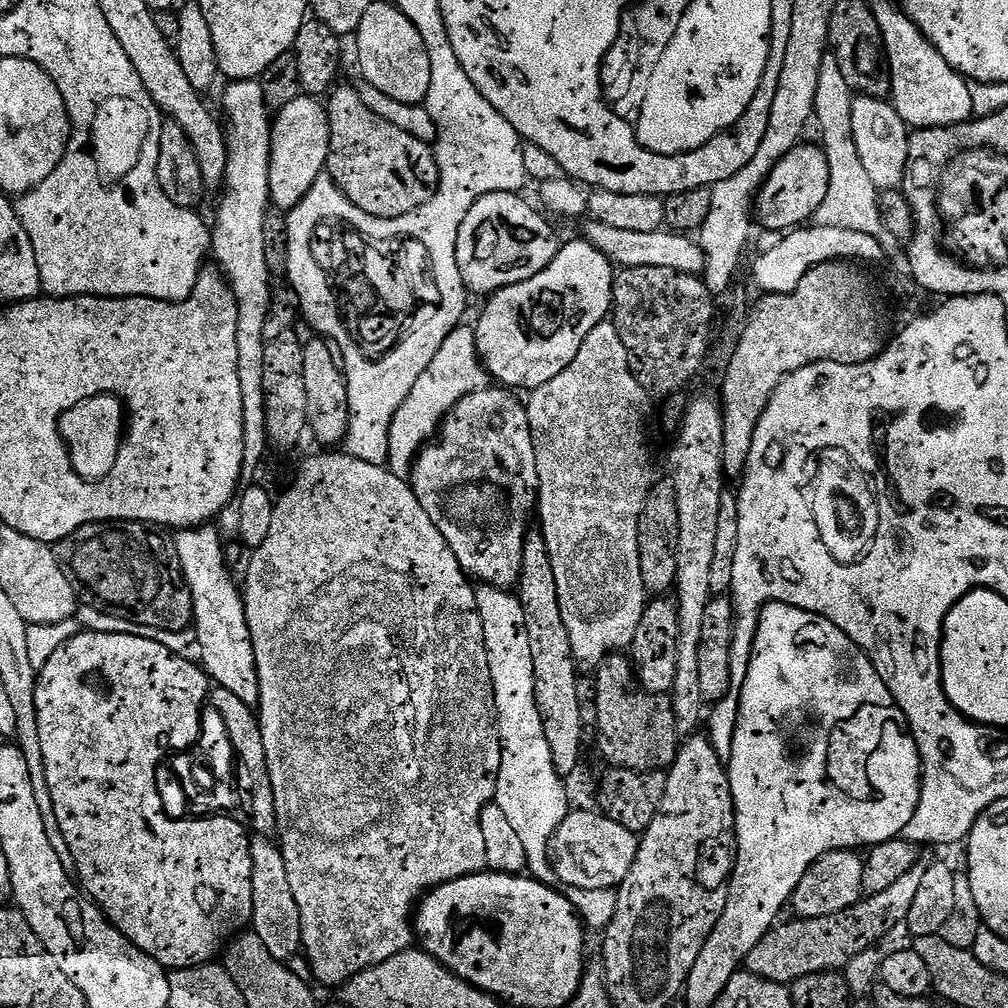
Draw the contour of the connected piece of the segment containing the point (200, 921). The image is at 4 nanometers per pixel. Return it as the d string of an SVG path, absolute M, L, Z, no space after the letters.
M81 630L76 636L70 638L60 649L55 651L50 660L46 662L43 669L38 672L36 678L36 709L38 710L38 732L42 738L42 758L46 762L47 781L50 782L50 798L54 798L54 810L52 814L58 818L58 826L62 826L62 834L66 838L66 842L70 846L70 854L72 855L72 864L74 865L75 875L78 877L79 883L82 885L83 891L87 893L91 899L100 905L101 912L116 925L118 931L125 936L127 940L135 948L140 948L152 959L156 960L166 970L179 970L181 968L199 968L207 965L216 955L233 938L241 935L251 925L252 911L254 910L254 890L252 889L252 842L250 832L247 827L236 821L231 815L225 820L212 820L212 824L168 824L168 820L164 820L163 814L160 812L160 800L156 800L156 788L152 788L152 771L156 769L156 760L160 760L160 756L164 752L164 748L184 748L184 744L188 744L188 740L192 740L192 736L202 735L202 726L200 726L200 715L203 714L204 708L206 712L206 701L210 696L210 677L199 663L191 664L184 656L179 656L176 652L171 652L164 644L159 644L156 640L151 640L151 635L140 634L144 636L132 636L131 631L115 632L114 634L106 634L105 632L89 632Z

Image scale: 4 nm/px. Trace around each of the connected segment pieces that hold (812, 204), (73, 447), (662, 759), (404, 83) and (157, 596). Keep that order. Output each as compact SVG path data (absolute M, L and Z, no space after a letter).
M809 142L801 143L769 174L767 182L760 187L756 195L754 216L764 228L772 232L783 233L785 230L798 229L805 222L811 221L815 212L822 206L826 198L827 188L830 186L830 166L823 147L816 148Z
M93 396L60 416L60 432L63 435L64 443L68 447L68 452L71 454L71 462L75 472L84 480L93 482L104 480L110 470L114 470L116 460L120 457L120 446L123 444L126 435L126 405L118 396Z
M610 654L601 661L596 672L596 720L600 723L600 732L608 743L608 756L613 765L629 768L635 772L655 772L672 767L679 752L682 737L676 725L676 714L671 695L660 690L645 688L638 679L633 661L624 654Z
M377 2L372 6L366 18L362 18L355 40L356 48L360 51L363 79L367 83L378 86L382 94L403 104L423 105L427 101L432 85L430 50L422 34L418 34L418 26L414 26L414 22L406 18L406 14L402 14L402 10L398 10L395 3Z
M101 520L98 524L87 524L74 530L74 534L55 545L54 551L85 605L113 612L118 618L126 618L129 625L141 624L144 630L157 628L160 632L180 632L183 628L191 629L194 624L192 592L184 577L176 545L169 537L167 540L156 532L159 531L138 520Z

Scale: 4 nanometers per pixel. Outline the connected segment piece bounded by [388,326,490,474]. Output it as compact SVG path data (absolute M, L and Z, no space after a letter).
M461 326L454 329L446 342L442 342L442 350L438 350L434 362L426 368L426 374L422 374L422 378L418 378L418 382L414 384L414 390L406 394L406 402L402 402L398 414L394 416L390 428L388 464L397 473L407 473L414 460L412 444L427 445L430 438L437 435L440 425L444 423L444 417L453 406L479 388L489 387L489 384L490 377L484 361L480 358L475 327Z

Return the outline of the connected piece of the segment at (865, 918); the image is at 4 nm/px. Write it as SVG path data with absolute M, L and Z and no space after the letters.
M917 862L910 874L902 874L894 886L865 895L854 906L838 914L809 920L792 918L789 924L781 923L773 927L771 932L764 935L762 942L750 950L746 961L747 971L763 980L791 986L806 974L844 970L852 958L879 943L884 936L897 931L907 921L928 867L927 863Z

